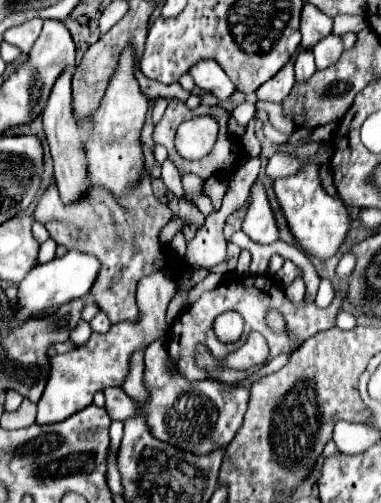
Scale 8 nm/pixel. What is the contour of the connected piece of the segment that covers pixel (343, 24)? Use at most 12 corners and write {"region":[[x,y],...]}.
{"region":[[365,16],[333,18],[333,32],[359,32]]}

